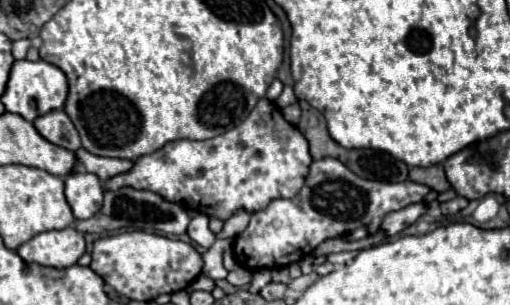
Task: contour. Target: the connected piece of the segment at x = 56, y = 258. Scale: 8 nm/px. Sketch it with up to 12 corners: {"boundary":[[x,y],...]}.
{"boundary":[[71,226],[41,232],[17,248],[25,262],[77,264],[83,234]]}

